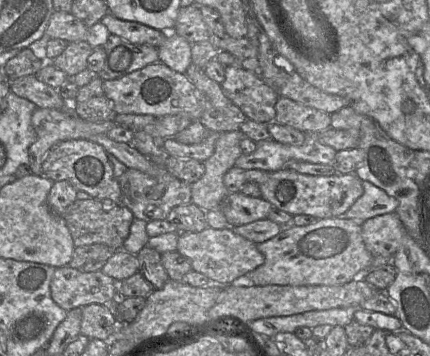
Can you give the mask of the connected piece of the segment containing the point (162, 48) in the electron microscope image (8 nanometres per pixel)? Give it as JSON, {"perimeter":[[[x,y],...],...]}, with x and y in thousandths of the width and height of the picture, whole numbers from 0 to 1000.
{"perimeter":[[[388,90],[384,115],[365,132],[370,174],[414,205],[430,205],[447,180],[444,124],[407,96]]]}

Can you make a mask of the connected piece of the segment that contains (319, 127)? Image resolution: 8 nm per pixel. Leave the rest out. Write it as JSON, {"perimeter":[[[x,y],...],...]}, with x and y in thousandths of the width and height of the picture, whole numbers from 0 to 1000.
{"perimeter":[[[649,272],[640,298],[640,343],[705,374],[744,374],[770,357],[770,323],[707,298],[665,272]]]}

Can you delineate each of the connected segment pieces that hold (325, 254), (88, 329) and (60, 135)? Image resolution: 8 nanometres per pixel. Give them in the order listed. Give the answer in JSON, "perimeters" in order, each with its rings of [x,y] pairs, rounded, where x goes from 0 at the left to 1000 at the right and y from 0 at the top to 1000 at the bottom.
{"perimeters":[[[[788,610],[737,615],[709,635],[658,638],[635,669],[598,683],[616,736],[577,764],[558,795],[593,803],[619,801],[793,801],[840,778],[867,728],[853,702],[840,629]]],[[[207,854],[188,871],[186,938],[209,952],[251,955],[272,919],[270,888],[237,854]]],[[[86,303],[72,329],[81,368],[81,396],[65,421],[72,489],[98,492],[98,455],[114,419],[128,404],[200,390],[228,376],[244,376],[272,348],[263,334],[233,346],[193,337],[174,317],[158,317],[126,303]]]]}

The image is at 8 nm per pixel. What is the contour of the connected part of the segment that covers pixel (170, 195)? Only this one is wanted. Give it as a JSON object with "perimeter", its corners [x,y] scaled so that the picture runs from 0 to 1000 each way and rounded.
{"perimeter":[[[300,472],[274,506],[284,576],[305,590],[314,612],[340,624],[386,618],[405,581],[447,567],[442,520],[409,500],[386,475],[379,492],[353,497],[323,478]]]}

